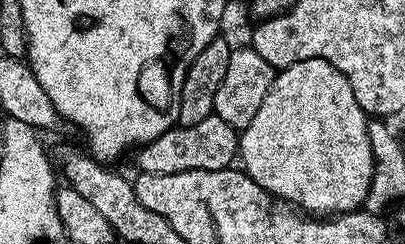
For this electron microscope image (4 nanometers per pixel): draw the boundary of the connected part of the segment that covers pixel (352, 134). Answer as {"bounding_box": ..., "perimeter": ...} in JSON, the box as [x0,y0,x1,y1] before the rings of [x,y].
{"bounding_box":[239,59,373,215],"perimeter":[[[303,59],[291,67],[280,70],[274,76],[271,91],[267,91],[267,99],[263,99],[259,111],[255,111],[255,119],[251,119],[251,123],[247,123],[247,127],[240,130],[239,161],[243,166],[244,173],[255,183],[259,183],[259,187],[263,187],[267,192],[282,197],[284,201],[289,201],[292,205],[296,205],[298,209],[306,214],[336,215],[350,213],[352,209],[359,209],[364,206],[365,200],[368,199],[369,188],[372,185],[373,157],[371,142],[368,139],[369,122],[370,118],[363,111],[363,107],[359,107],[359,99],[355,99],[355,91],[351,91],[351,83],[347,83],[347,79],[338,69],[331,67],[331,63],[327,63],[323,59]]]}

